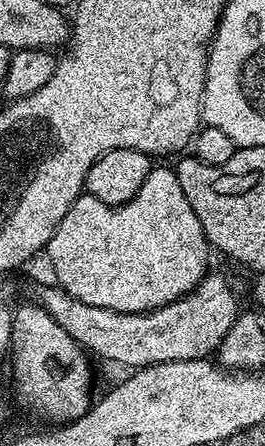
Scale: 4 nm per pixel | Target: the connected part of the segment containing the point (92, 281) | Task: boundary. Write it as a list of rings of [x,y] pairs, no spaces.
[[[157,165],[146,176],[146,184],[124,206],[107,206],[87,192],[80,197],[62,216],[62,224],[48,241],[46,255],[52,261],[52,270],[56,273],[55,281],[70,296],[86,300],[102,308],[110,308],[127,314],[143,314],[145,310],[157,310],[159,306],[170,304],[184,298],[196,289],[196,285],[209,273],[208,254],[210,247],[182,184],[178,184],[175,169]]]

